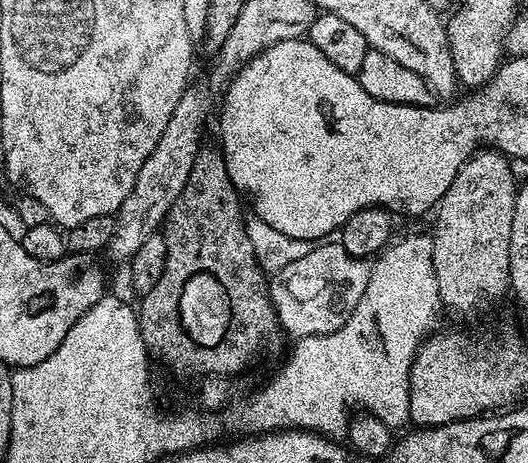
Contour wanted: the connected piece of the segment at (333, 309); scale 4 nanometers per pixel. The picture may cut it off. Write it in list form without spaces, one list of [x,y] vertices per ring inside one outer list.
[[[328,241],[317,243],[311,247],[308,254],[288,263],[269,277],[270,300],[278,316],[279,325],[284,332],[286,330],[294,335],[294,338],[329,331],[355,308],[368,284],[369,261],[351,255],[337,241]]]

